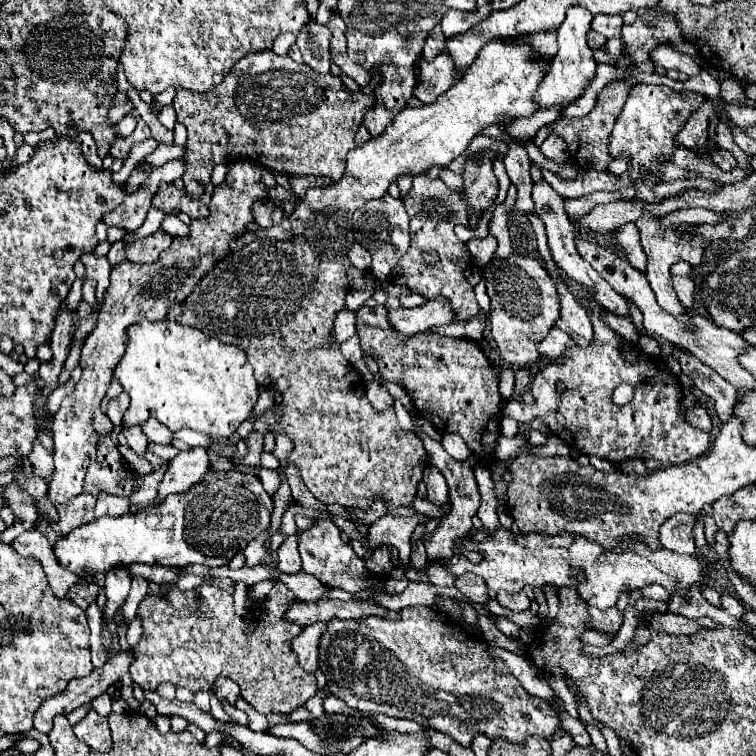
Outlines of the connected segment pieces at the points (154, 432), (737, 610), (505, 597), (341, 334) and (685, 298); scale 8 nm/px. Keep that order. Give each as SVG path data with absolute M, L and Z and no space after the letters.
M149 419L147 423L143 423L143 431L147 433L149 441L153 443L161 443L161 445L171 445L171 441L175 439L173 431L167 425L161 425L157 419Z
M721 595L721 607L729 611L733 617L741 617L745 613L745 607L731 595Z
M499 591L499 593L497 593L497 601L499 601L503 607L509 607L509 609L513 609L513 611L525 611L525 609L529 609L529 605L531 605L531 601L529 601L529 597L525 595L525 591L519 591L519 593L515 593L515 595L509 595L507 591Z
M339 311L335 325L333 325L333 333L331 333L331 343L345 343L347 339L351 339L355 335L355 313L353 311Z
M671 275L671 285L677 293L677 297L681 299L681 303L687 307L687 309L693 309L695 305L695 283L689 279L689 277L679 277L679 275Z

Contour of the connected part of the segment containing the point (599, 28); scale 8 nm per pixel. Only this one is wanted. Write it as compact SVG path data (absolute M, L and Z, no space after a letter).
M595 15L591 21L591 31L601 33L607 39L621 37L621 27L623 27L623 21L619 15Z

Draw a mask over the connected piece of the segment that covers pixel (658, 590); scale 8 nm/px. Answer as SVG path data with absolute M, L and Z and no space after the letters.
M647 585L647 587L643 589L643 597L655 599L655 601L667 601L665 587L661 587L661 585Z

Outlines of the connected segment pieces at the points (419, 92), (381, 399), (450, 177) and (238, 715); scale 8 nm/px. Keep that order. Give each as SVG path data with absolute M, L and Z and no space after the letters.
M441 53L433 61L419 61L421 85L415 87L415 97L423 103L433 103L445 89L451 89L455 81L459 81L457 67L447 53Z
M375 380L366 384L365 395L370 404L378 411L393 406L394 398L388 393L384 386Z
M443 165L439 169L441 169L439 178L442 179L449 189L452 191L463 191L463 179L461 175L455 174L447 165Z
M223 703L223 709L225 709L225 713L229 715L229 719L231 719L233 723L247 727L247 715L245 715L241 709L237 709L235 705L229 705L229 703Z

